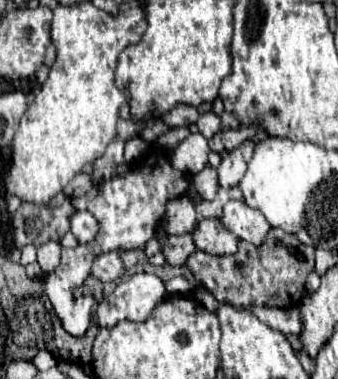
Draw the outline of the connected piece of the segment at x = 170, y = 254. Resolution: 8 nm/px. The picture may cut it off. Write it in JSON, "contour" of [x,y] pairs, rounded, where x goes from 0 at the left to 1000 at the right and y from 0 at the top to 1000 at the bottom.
{"contour":[[[544,615],[544,620],[503,620],[485,631],[485,678],[503,699],[544,699],[556,673],[580,662],[580,646],[574,646],[574,631],[568,631],[568,615]]]}

